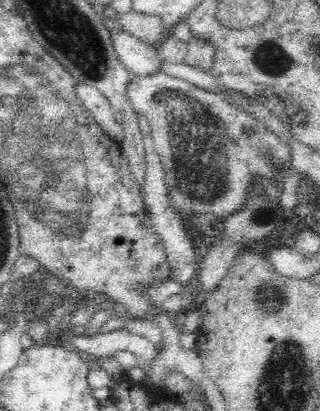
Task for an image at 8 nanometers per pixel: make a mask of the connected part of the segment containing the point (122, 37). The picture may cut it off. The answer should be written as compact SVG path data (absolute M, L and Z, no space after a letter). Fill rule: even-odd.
M111 32L111 43L120 62L137 76L161 71L161 53L129 32Z

